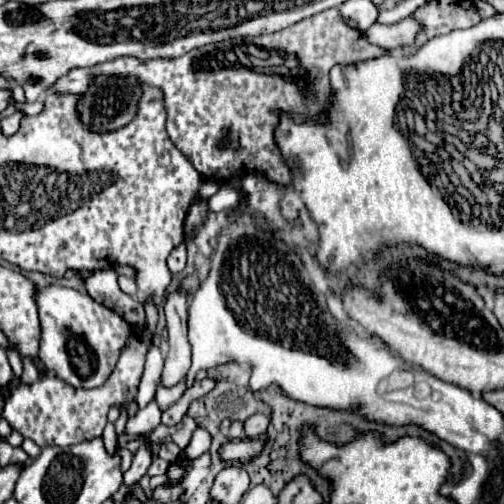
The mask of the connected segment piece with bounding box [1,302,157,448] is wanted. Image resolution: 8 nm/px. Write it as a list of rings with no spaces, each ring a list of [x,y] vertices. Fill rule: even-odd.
[[[147,302],[145,312],[147,312],[145,328],[141,332],[131,332],[125,348],[121,350],[119,362],[113,370],[117,372],[117,378],[109,378],[101,388],[85,390],[85,388],[73,388],[67,382],[47,374],[35,384],[19,384],[19,388],[5,400],[1,418],[5,418],[17,432],[21,432],[25,438],[31,438],[41,448],[53,444],[65,448],[99,438],[107,424],[109,408],[115,404],[121,406],[123,402],[133,400],[137,394],[137,386],[141,382],[141,372],[145,364],[145,354],[153,344],[153,332],[157,326],[157,308]]]

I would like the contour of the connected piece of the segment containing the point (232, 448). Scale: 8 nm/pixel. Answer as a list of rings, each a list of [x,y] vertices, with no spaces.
[[[261,436],[259,438],[251,438],[247,442],[227,442],[221,448],[221,458],[223,460],[249,460],[249,456],[253,456],[253,452],[257,452],[257,448],[261,448]]]

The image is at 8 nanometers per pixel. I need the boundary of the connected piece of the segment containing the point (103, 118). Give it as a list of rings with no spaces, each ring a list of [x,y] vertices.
[[[95,76],[95,80],[91,80],[91,84],[89,84],[89,90],[79,96],[77,112],[79,112],[81,122],[91,132],[103,134],[103,132],[119,130],[135,118],[141,94],[143,94],[143,86],[139,80],[121,78],[121,76]]]

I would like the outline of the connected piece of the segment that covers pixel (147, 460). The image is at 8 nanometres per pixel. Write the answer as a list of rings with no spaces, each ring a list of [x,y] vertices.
[[[143,442],[143,446],[137,450],[137,454],[133,456],[133,462],[131,462],[131,468],[123,474],[123,484],[127,488],[131,488],[133,484],[137,484],[145,474],[147,474],[147,468],[151,464],[151,450],[147,448],[147,444]]]

